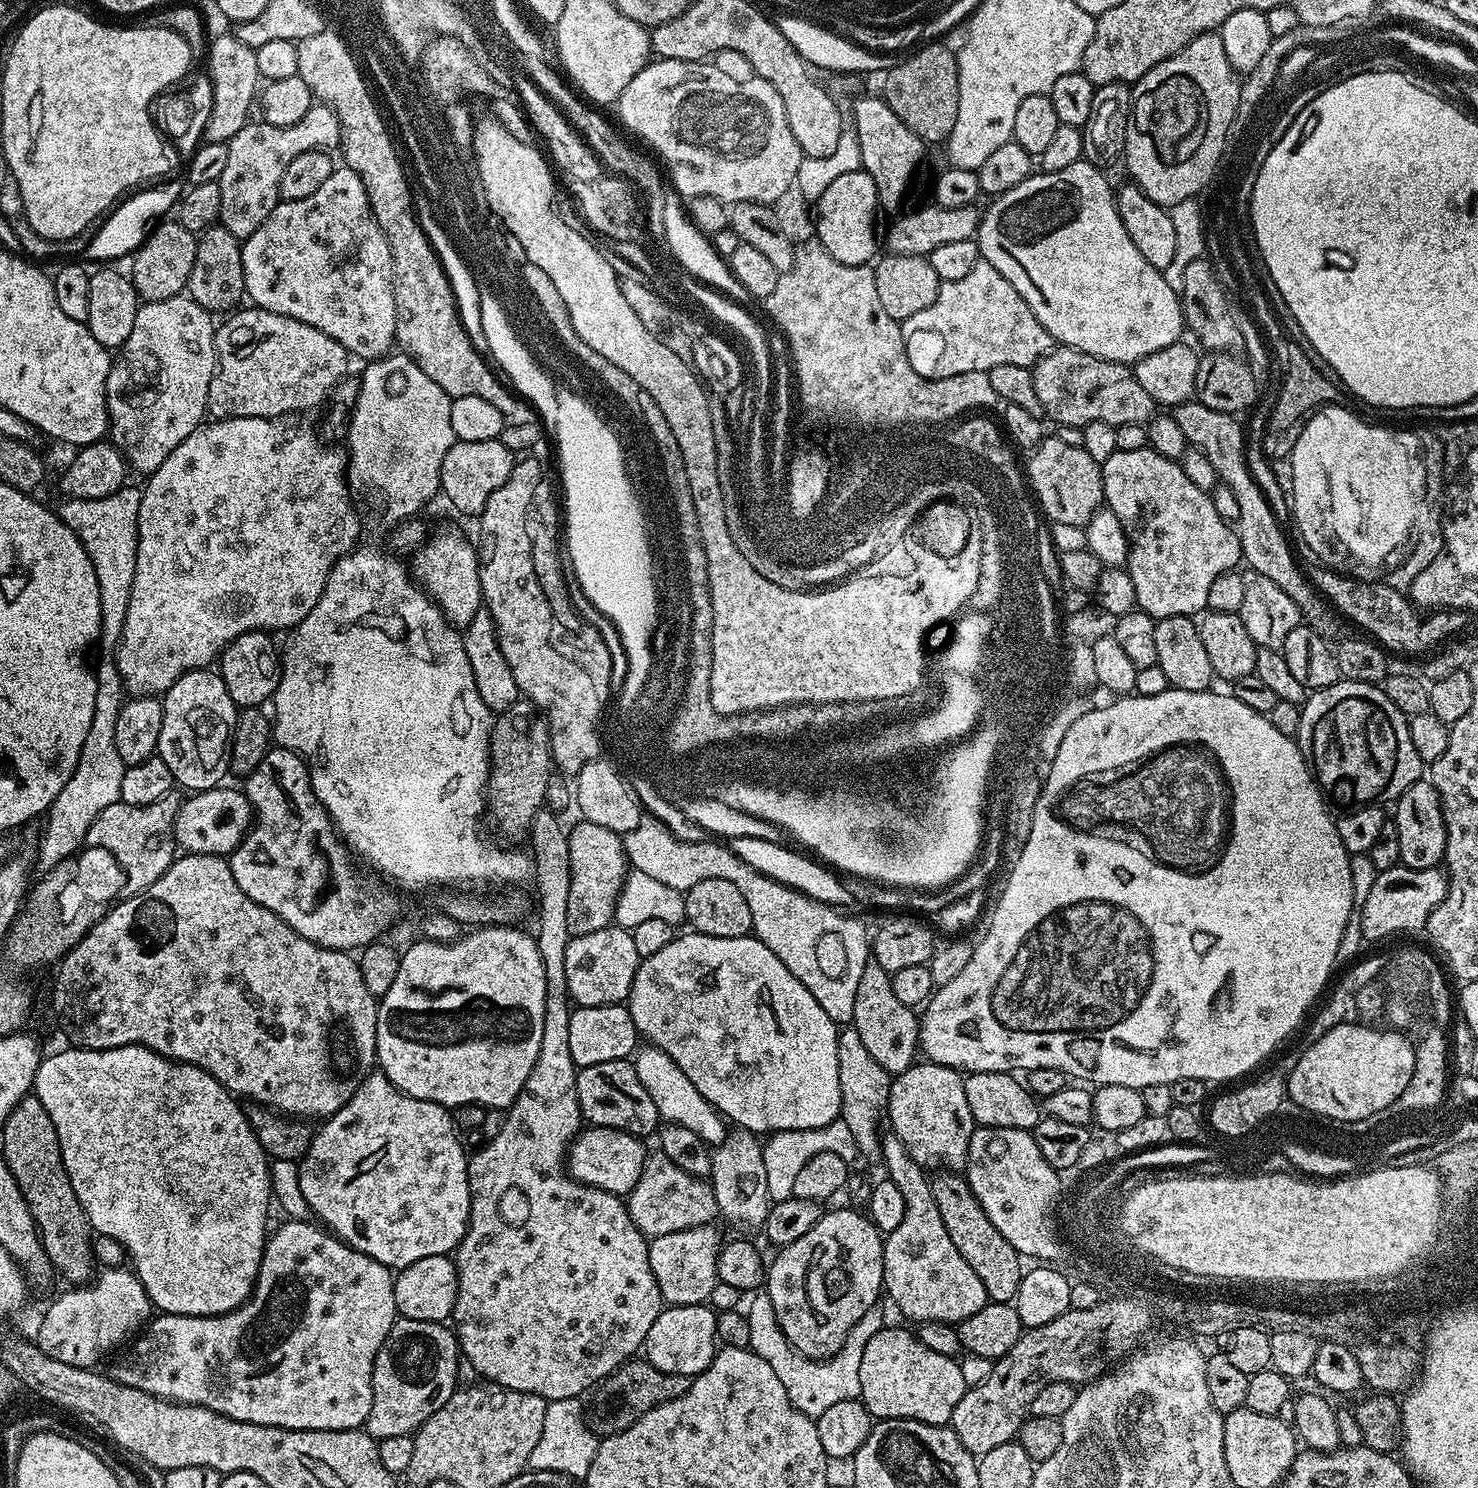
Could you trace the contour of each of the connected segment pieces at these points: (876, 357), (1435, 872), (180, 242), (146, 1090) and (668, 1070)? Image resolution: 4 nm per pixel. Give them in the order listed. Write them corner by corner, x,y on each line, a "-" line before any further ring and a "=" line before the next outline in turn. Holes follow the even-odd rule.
818,242
812,244
800,244
796,250
796,262
788,272
780,273
778,278
778,286
774,286
773,292
762,301
762,308
768,311
767,319
771,322
784,324
784,328
788,328
788,336
792,336
792,348
796,348
796,361
800,364
800,377
796,379
797,384
805,385
804,388
804,404
816,416
845,416
852,420
903,420
904,422
936,422
943,425
945,420
952,420
963,417
965,414
971,413
973,410
988,410
992,403
997,403
998,397
994,387
990,386
990,378
987,372
971,372
970,374
954,374
954,378
942,378
941,380
927,380
922,378
914,370
914,366
910,366
910,362
906,358
906,346
904,345
904,335
900,329
900,324
894,318
890,318
890,314
886,314
882,302
878,298
878,286
874,286
875,271
868,266
846,266
842,262
838,262
834,258
830,258
830,254
-
840,328
840,340
832,338
832,332
838,332
=
1397,866
1373,875
1372,885
1364,896
1364,906
1359,907
1360,930
1368,940
1380,940
1395,932
1416,932
1427,925
1430,914
1446,898
1448,877
1439,867
1414,870
=
168,220
161,221
147,235
130,260
132,261
130,279
136,287
137,295
146,302
162,301
181,295
187,289
190,272
194,266
197,235
186,230
178,220
166,221
=
131,1044
101,1052
64,1046
61,1052
53,1056
45,1055
37,1067
34,1095
42,1102
42,1106
46,1106
46,1114
50,1114
54,1130
58,1130
62,1162
70,1178
70,1186
74,1186
74,1194
78,1194
78,1202
86,1214
88,1225
97,1237
120,1240
121,1246
132,1259
131,1271
142,1282
153,1309
169,1316
221,1316
242,1307
252,1297
252,1290
261,1275
260,1258
270,1232
268,1204
270,1208
273,1203
272,1169
268,1153
258,1142
249,1117
240,1109
241,1101
233,1093
198,1066
167,1060
154,1050
143,1048
140,1044
=
644,1046
635,1053
634,1063
638,1082
646,1086
646,1094
650,1094
661,1121
690,1130
709,1146
723,1144
726,1139
724,1117
717,1112
715,1106
706,1102
706,1098
702,1098
702,1094
698,1094
698,1090
694,1090
694,1082
690,1082
690,1078
686,1078
686,1074
678,1070
678,1062
674,1062
670,1054
651,1046

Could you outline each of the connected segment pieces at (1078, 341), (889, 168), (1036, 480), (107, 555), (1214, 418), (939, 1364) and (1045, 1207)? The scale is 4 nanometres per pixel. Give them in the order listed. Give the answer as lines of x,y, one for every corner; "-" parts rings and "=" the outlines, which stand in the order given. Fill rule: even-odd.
1081,158
1078,162
1074,162
1074,166
1066,166
1063,170
1037,171
1027,176
1025,180
1018,182
1018,186
1014,186
1014,190
1006,190
1006,194
995,197
989,203
992,205
988,209
986,207
983,209
978,243
982,259
990,262
990,266
994,266
994,270
998,270
998,274
1002,274
1002,278
1006,278
1006,282
1010,282
1010,286
1018,290
1026,306
1030,306
1034,318
1042,322
1042,326
1051,334
1057,345
1085,352
1094,358
1135,366
1142,358
1146,358
1146,354
1154,354
1154,350
1166,350
1166,346
1177,343
1183,337
1180,335
1185,335
1184,308
1180,305
1178,293
1170,286
1170,282
1166,282
1163,271
1150,266
1150,262
1142,258
1138,246
1134,246
1130,234
1126,234
1126,226
1122,226
1122,218
1118,214
1113,185
1108,185
1104,175
1105,173
1094,167
1089,160
=
879,95
858,97
852,104
852,116
856,119
854,129
862,150
860,167
870,174
870,178
874,178
874,186
880,196
880,208
891,214
899,213
900,203
908,196
912,175
924,156
926,145
=
1056,434
1045,435
1040,445
1031,449
1029,456
1032,457
1028,460
1028,466
1026,464
1026,480
1034,493
1039,511
1045,517
1048,515
1052,524
1065,523
1084,528
1104,504
1104,474
1101,465
1096,464
1090,454
1086,454
1084,447
1062,442
=
109,498
94,507
91,500
80,500
70,523
76,529
84,548
96,568
100,591
100,639
99,647
115,650
120,647
120,635
126,622
126,610
136,569
136,525
128,504
121,498
-
92,508
96,508
92,512
=
1193,398
1184,404
1177,404
1170,414
1174,422
1178,422
1182,434
1186,434
1189,445
1206,454
1210,466
1214,466
1219,483
1228,487
1234,494
1239,505
1238,520
1234,524
1237,536
1240,537
1240,555
1243,563
1258,574
1266,574
1270,582
1274,582
1280,589
1286,590
1290,598
1298,606
1301,617
1311,627
1320,630
1323,624
1332,620
1333,613
1329,605
1318,595
1315,587
1310,583
1307,575
1302,571
1297,557
1294,555
1290,536
1284,533
1285,525
1276,516
1274,504
1268,501
1265,489
1258,483
1248,469
1248,459
1244,453
1246,447
1246,432
1239,424
1237,417
1231,412
1210,410
1210,406
1200,403
=
885,1326
882,1330
878,1330
878,1334
874,1334
874,1338
870,1338
870,1342
866,1342
866,1351
862,1354
862,1367
858,1370
858,1382
860,1383
859,1400
868,1407
868,1413
876,1420
917,1420
918,1422
926,1422
927,1424
947,1425
951,1421
954,1414
954,1406
958,1406
958,1402
963,1398
966,1385
962,1378
962,1370
959,1363
953,1357
946,1354
937,1354
935,1350
930,1350
930,1346
926,1346
920,1341
919,1335
907,1332
904,1328
892,1328
=
973,1127
966,1165
966,1179
974,1198
986,1210
986,1218
994,1222
998,1234
1014,1246
1021,1257
1033,1256
1036,1262
1056,1262
1060,1256
1060,1236
1056,1233
1056,1203
1060,1200
1061,1173
1053,1169
1038,1150
1033,1133
1029,1130

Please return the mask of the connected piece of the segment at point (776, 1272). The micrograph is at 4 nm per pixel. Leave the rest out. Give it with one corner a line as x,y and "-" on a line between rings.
852,1206
845,1207
836,1208
833,1212
825,1211
820,1220
814,1222
814,1226
810,1226
810,1230
806,1230
806,1234
802,1234
802,1238
798,1238
798,1242
790,1242
789,1245
781,1247
776,1252
777,1256
770,1260
770,1265
766,1270
766,1291
770,1302
774,1302
774,1314
778,1318
778,1326
782,1330
782,1334
786,1334
789,1342
803,1356
809,1356
812,1360
828,1360
834,1354
838,1354
838,1350
842,1350
842,1346
850,1333
857,1331
862,1314
866,1314
866,1310
877,1307
879,1300
876,1299
882,1296
884,1286
884,1236
863,1211

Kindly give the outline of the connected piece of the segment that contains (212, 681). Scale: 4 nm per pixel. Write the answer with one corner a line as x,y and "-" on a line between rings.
197,670
185,672
179,676
168,691
163,693
162,730
158,734
156,751
162,762
170,766
170,774
177,785
189,788
189,793
205,792
208,788
217,787
224,775
229,775
230,764
226,757
229,755
232,727
236,724
238,705
232,701
226,690
226,682
216,670

